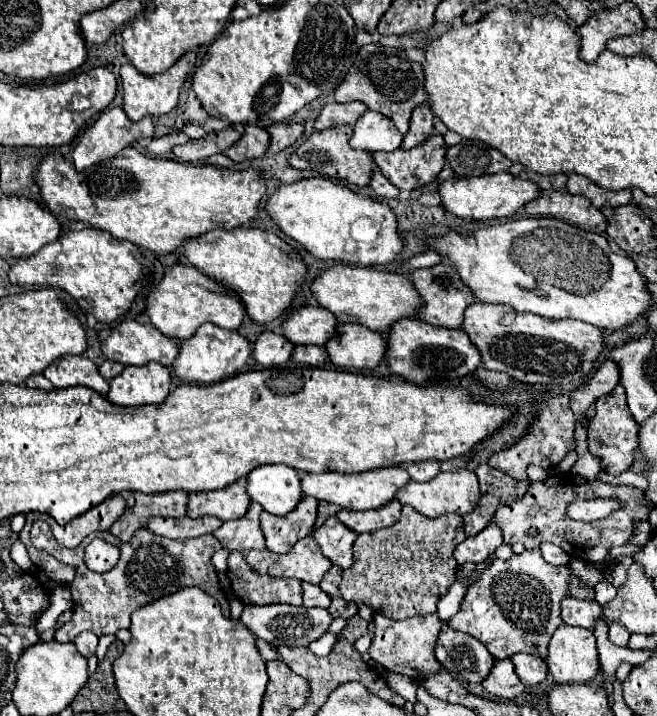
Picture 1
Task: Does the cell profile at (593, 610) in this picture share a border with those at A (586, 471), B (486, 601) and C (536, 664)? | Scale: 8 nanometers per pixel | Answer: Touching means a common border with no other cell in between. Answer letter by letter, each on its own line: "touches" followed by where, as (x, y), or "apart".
A: apart
B: touches (561, 609)
C: apart

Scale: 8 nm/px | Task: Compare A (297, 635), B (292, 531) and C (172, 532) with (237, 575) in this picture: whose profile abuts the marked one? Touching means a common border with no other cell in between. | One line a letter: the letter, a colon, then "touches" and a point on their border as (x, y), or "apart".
A: touches (273, 603)
B: apart
C: apart

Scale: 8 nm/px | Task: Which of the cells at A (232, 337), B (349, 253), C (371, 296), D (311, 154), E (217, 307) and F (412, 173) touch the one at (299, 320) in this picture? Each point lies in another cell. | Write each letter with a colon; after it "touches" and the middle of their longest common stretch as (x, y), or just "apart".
A: apart
B: apart
C: touches (330, 312)
D: apart
E: apart
F: apart

